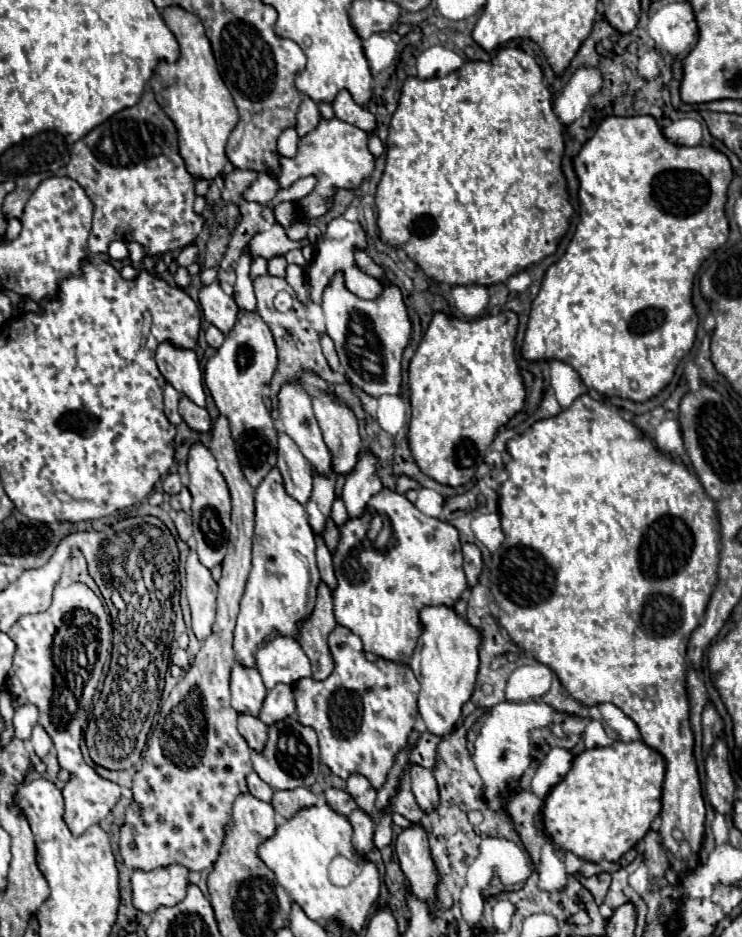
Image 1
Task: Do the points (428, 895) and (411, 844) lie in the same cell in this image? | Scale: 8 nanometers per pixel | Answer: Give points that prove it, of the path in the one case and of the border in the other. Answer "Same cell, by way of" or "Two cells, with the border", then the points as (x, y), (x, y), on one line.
Same cell, by way of (427, 870)

